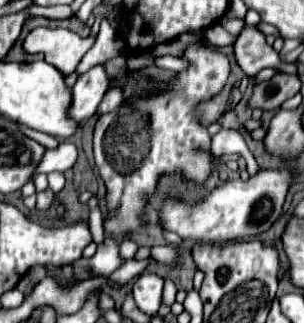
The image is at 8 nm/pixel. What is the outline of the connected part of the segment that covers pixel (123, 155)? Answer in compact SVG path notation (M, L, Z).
M208 43L188 47L184 57L190 61L190 67L176 77L174 89L158 97L126 99L116 111L102 115L94 127L94 161L108 189L106 201L110 215L104 221L106 233L126 235L128 231L146 227L140 215L160 175L178 173L182 179L194 179L196 183L208 179L210 135L200 125L194 109L200 101L222 91L230 65L228 57Z

